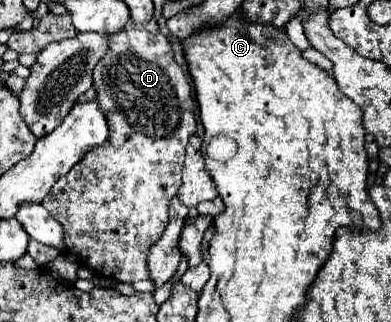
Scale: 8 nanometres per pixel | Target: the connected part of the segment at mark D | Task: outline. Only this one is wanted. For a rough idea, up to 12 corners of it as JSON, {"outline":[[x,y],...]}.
{"outline":[[111,36],[109,138],[41,204],[103,278],[149,278],[191,84],[167,38]]}

